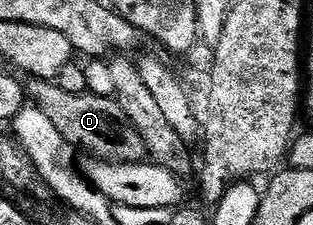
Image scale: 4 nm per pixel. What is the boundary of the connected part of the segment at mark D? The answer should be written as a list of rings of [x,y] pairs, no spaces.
[[[37,79],[27,80],[24,88],[32,101],[38,104],[39,111],[47,117],[43,118],[50,128],[60,131],[62,140],[67,146],[75,145],[76,148],[90,153],[86,155],[108,161],[136,163],[147,160],[146,144],[140,131],[136,131],[132,119],[124,115],[124,111],[113,96],[101,97],[98,93],[89,91],[72,94],[62,90],[54,81]]]

